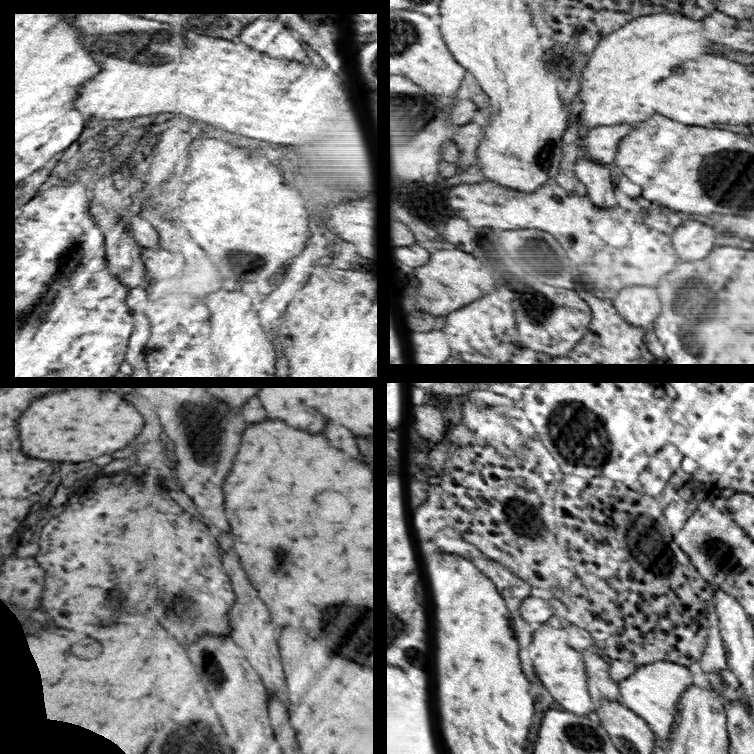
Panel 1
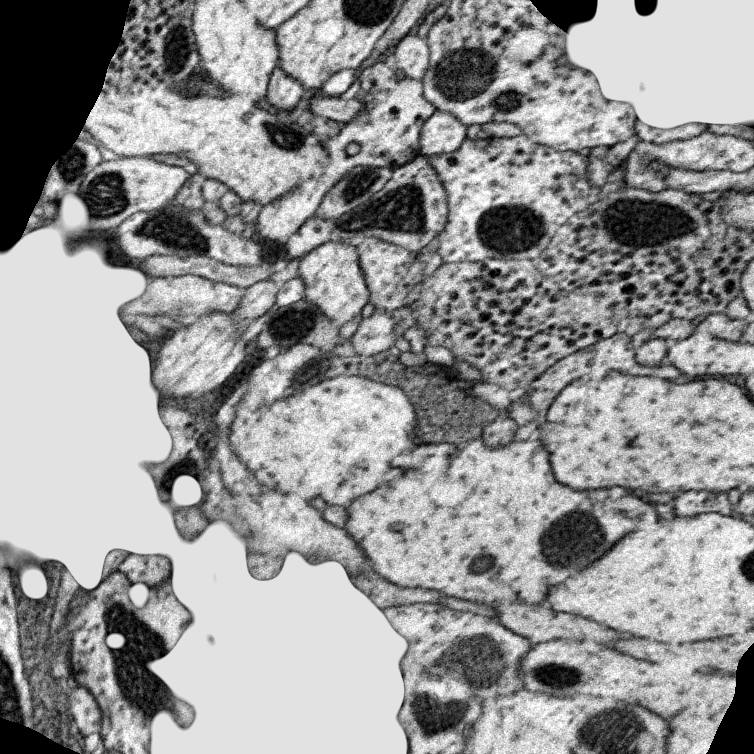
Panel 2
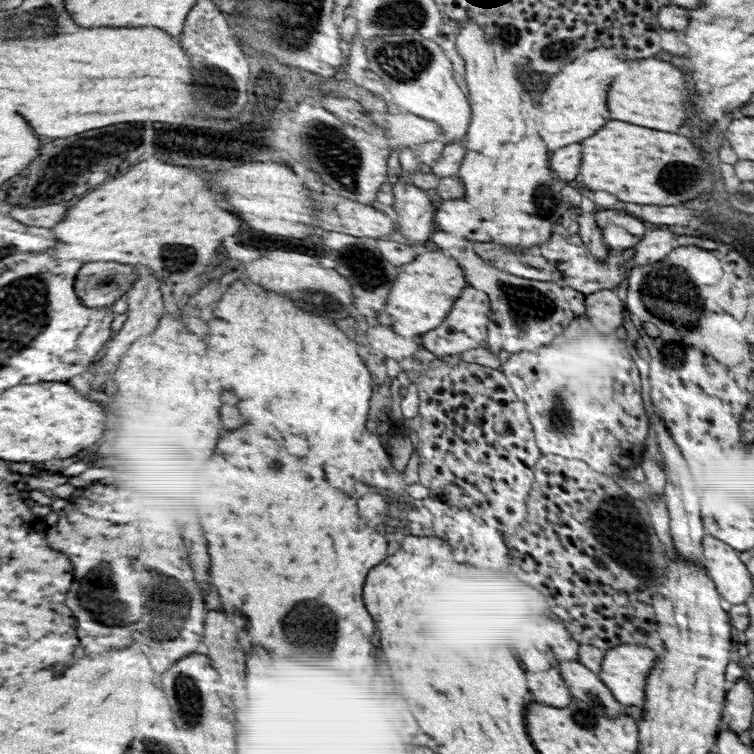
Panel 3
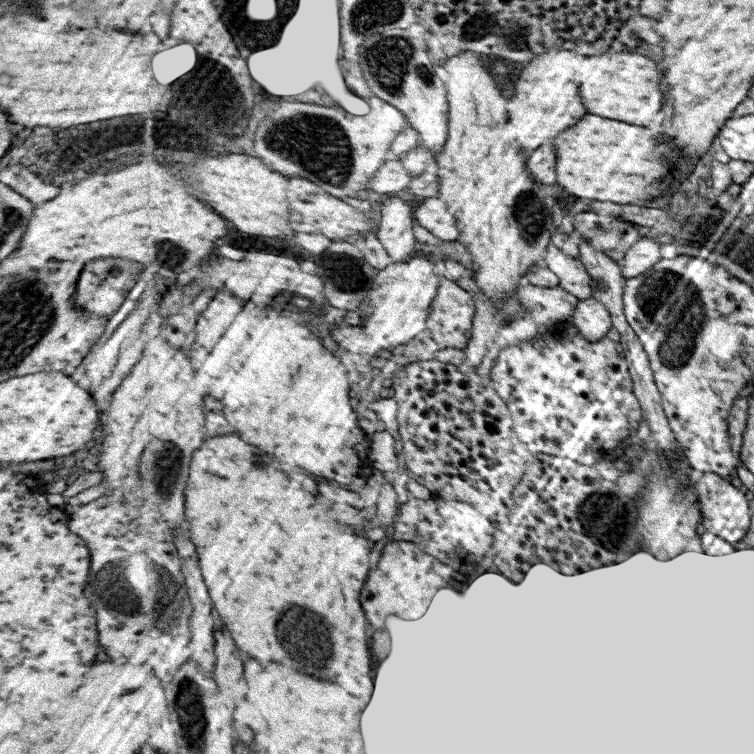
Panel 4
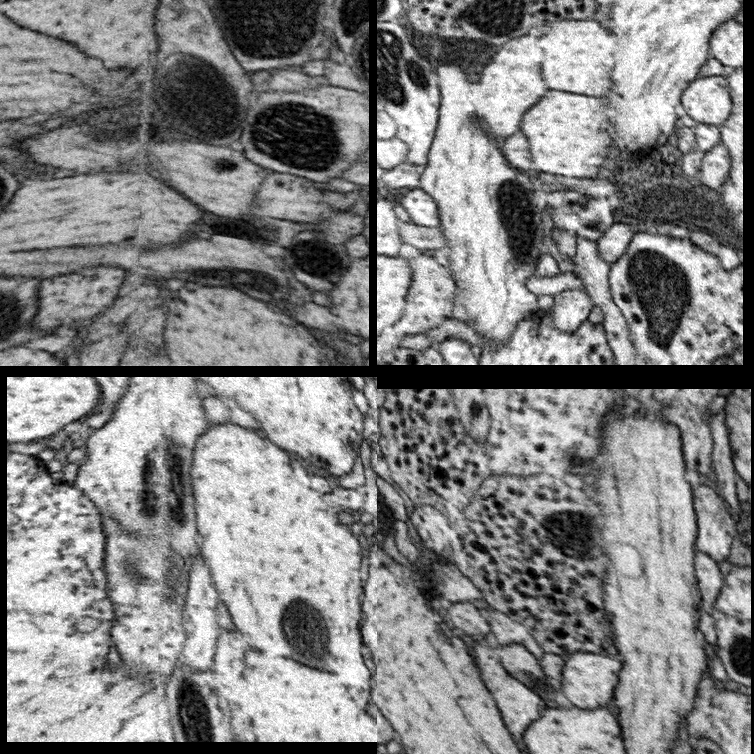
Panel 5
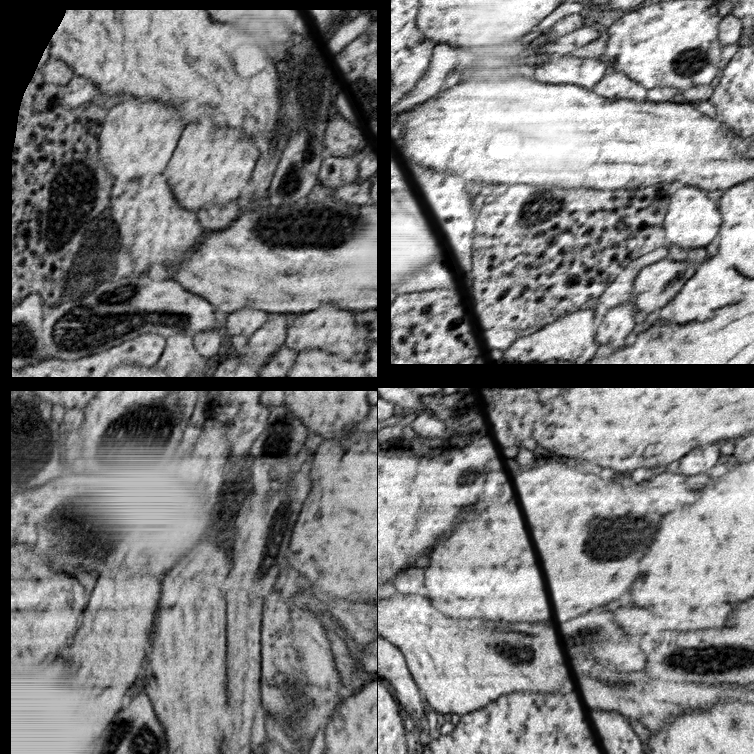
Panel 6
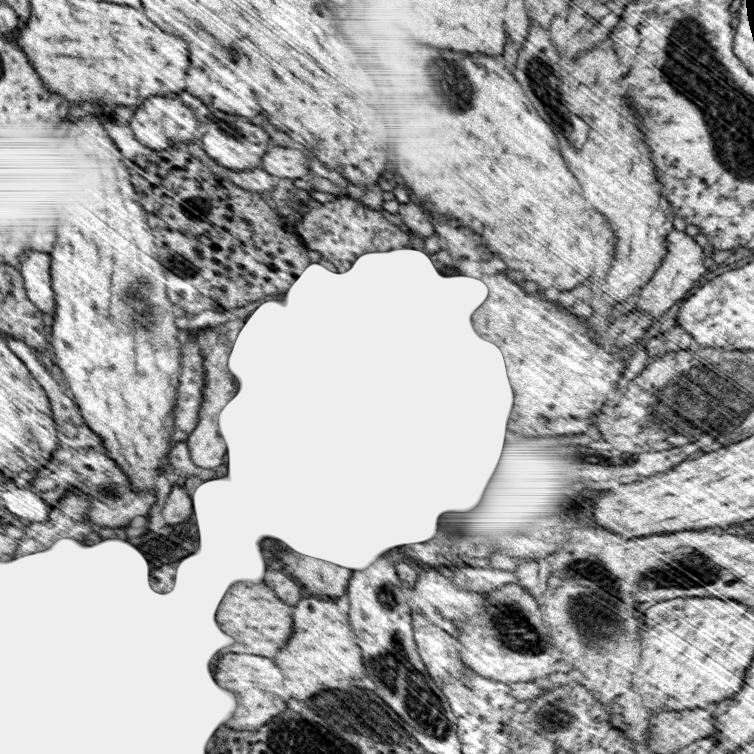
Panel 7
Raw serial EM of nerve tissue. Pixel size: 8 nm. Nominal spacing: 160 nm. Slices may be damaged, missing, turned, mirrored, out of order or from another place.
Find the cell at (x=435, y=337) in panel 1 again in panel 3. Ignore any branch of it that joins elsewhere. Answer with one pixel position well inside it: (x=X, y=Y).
(x=385, y=340)

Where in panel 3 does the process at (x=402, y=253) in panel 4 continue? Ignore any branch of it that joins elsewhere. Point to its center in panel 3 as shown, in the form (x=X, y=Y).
(x=417, y=213)

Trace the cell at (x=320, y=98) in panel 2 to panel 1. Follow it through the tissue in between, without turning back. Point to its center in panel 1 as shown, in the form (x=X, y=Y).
(x=593, y=175)

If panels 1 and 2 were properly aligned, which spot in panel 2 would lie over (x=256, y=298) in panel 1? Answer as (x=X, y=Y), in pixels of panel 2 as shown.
(x=223, y=469)

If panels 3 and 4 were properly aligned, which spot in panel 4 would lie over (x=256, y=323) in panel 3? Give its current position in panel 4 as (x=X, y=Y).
(x=256, y=326)

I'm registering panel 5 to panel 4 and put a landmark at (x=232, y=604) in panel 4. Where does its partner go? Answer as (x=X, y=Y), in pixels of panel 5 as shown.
(x=249, y=588)

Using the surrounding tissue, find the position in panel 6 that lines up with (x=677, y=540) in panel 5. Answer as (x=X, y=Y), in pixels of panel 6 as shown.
(x=583, y=96)

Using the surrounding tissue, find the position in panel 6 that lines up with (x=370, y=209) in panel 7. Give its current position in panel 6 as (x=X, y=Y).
(x=526, y=436)

